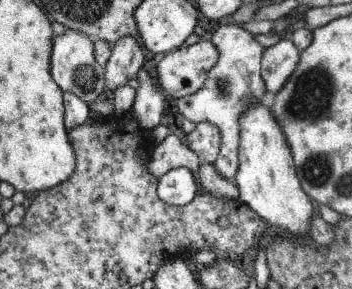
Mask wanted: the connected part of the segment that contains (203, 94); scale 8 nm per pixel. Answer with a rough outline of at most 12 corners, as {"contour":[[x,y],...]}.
{"contour":[[240,25],[211,36],[218,52],[178,114],[220,138],[214,169],[236,175],[239,119],[262,100],[263,47]]}

